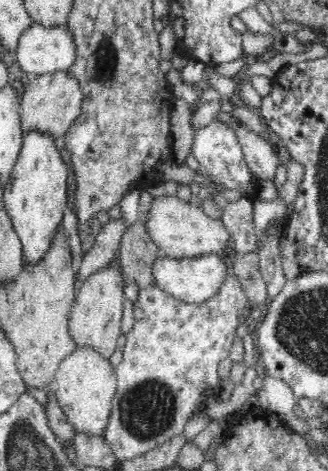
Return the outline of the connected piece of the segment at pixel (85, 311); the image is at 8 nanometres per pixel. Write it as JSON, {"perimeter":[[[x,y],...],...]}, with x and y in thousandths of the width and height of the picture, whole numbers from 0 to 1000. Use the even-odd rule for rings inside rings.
{"perimeter":[[[354,550],[326,567],[277,582],[253,599],[250,611],[229,622],[229,639],[207,679],[232,735],[280,737],[332,764],[354,743],[354,722],[372,709],[366,679],[372,679],[372,641],[384,635],[372,616],[378,609],[372,571]]]}

